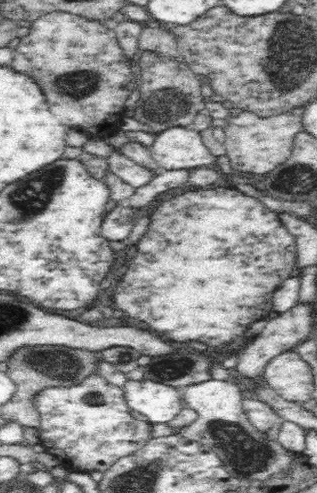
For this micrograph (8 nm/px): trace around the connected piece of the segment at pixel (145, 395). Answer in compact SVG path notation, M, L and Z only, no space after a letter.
M128 380L123 387L129 407L148 418L152 425L169 425L182 411L182 390L152 380Z

